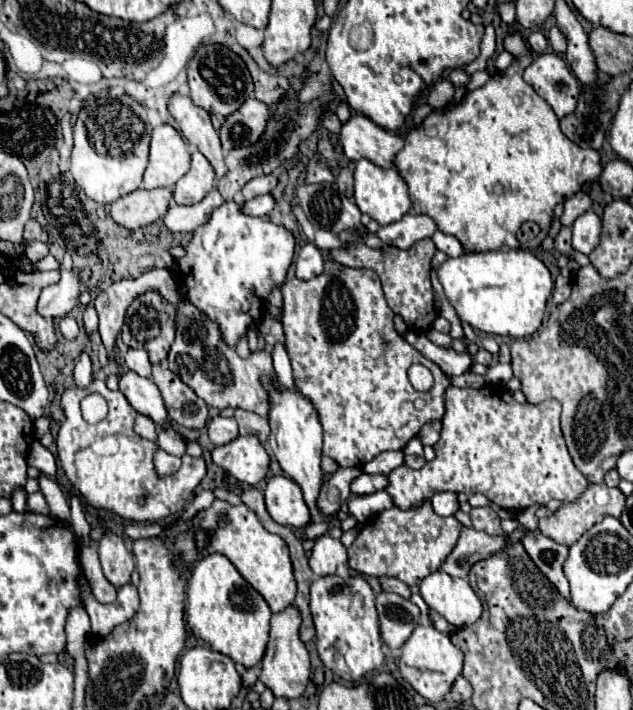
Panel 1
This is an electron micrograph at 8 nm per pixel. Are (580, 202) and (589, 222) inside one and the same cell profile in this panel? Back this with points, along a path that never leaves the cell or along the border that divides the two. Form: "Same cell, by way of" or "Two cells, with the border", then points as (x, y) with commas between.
Two cells, with the border (573, 228), (574, 221), (576, 221), (578, 217), (584, 215), (584, 213), (587, 213), (591, 210)

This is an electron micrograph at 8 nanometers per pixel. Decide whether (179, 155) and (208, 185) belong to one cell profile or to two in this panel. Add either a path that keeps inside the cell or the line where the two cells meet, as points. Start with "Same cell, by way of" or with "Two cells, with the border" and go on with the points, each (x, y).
Two cells, with the border (172, 189), (176, 186), (176, 183), (190, 170), (192, 149)

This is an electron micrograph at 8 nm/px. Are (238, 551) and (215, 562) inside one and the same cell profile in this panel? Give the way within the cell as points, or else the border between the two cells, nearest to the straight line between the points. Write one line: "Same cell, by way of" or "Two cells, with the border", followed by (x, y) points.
Two cells, with the border (201, 557), (210, 555), (210, 553), (226, 555), (232, 562), (232, 565), (236, 567), (238, 573), (262, 595), (273, 614)

